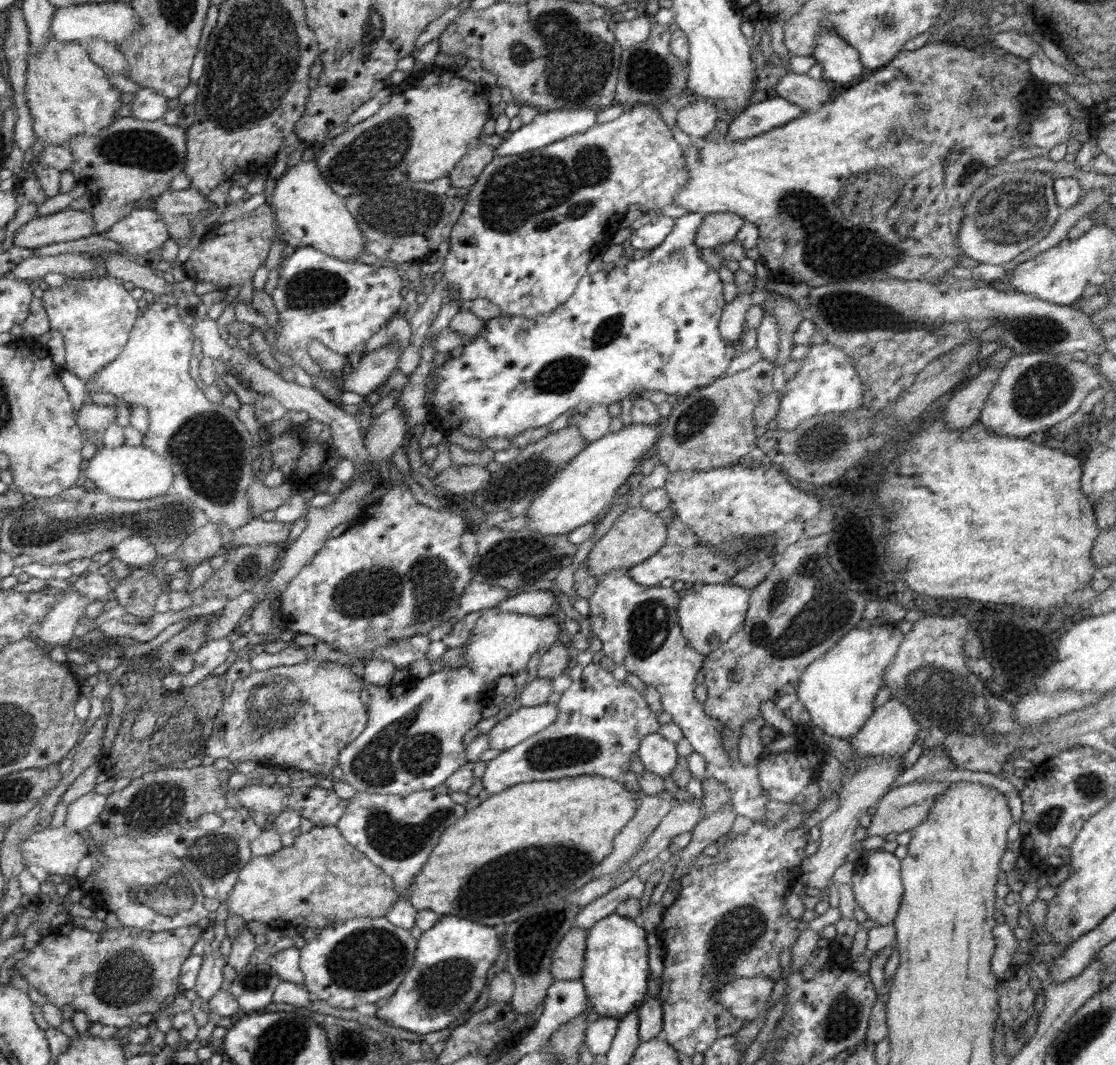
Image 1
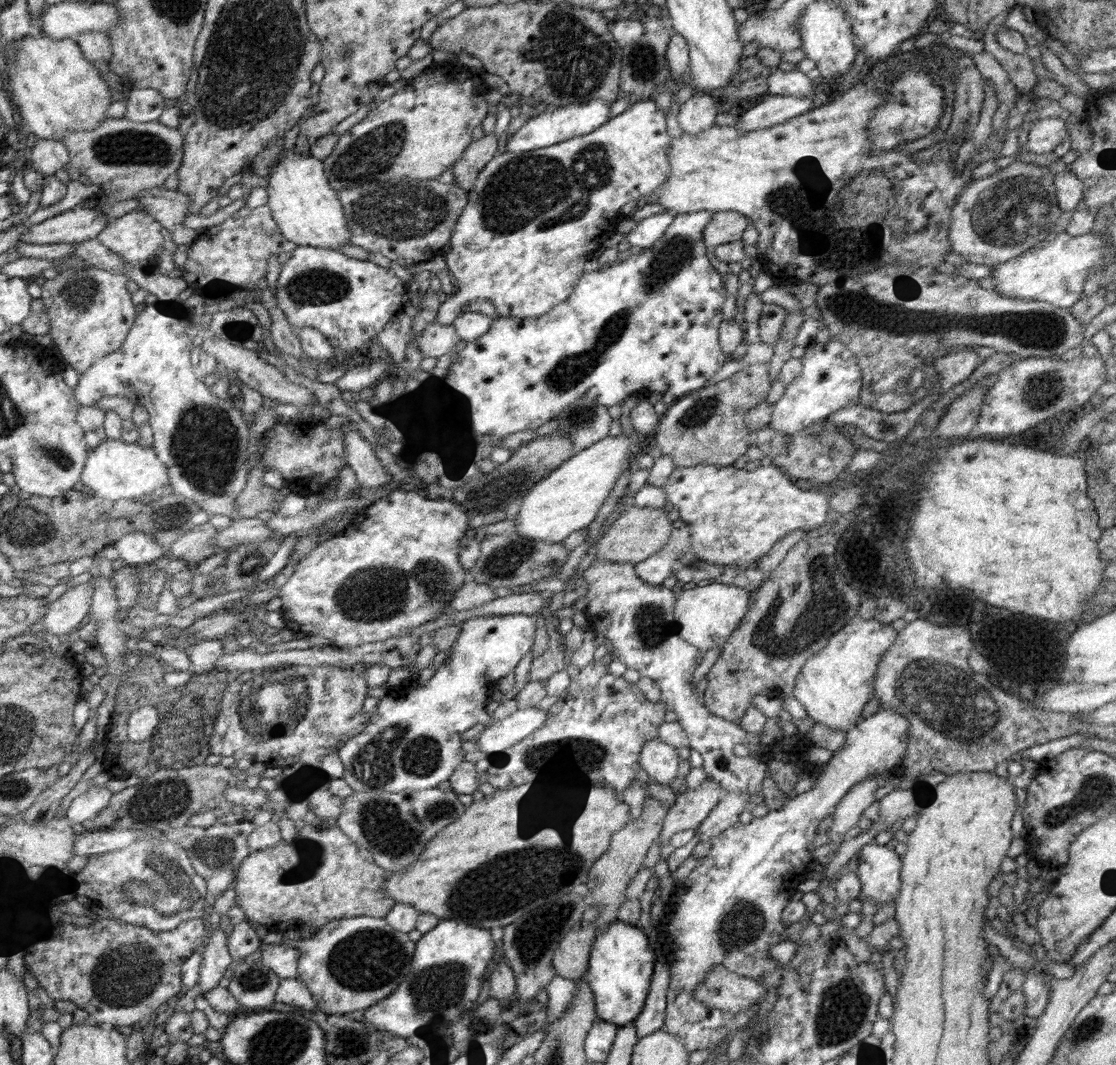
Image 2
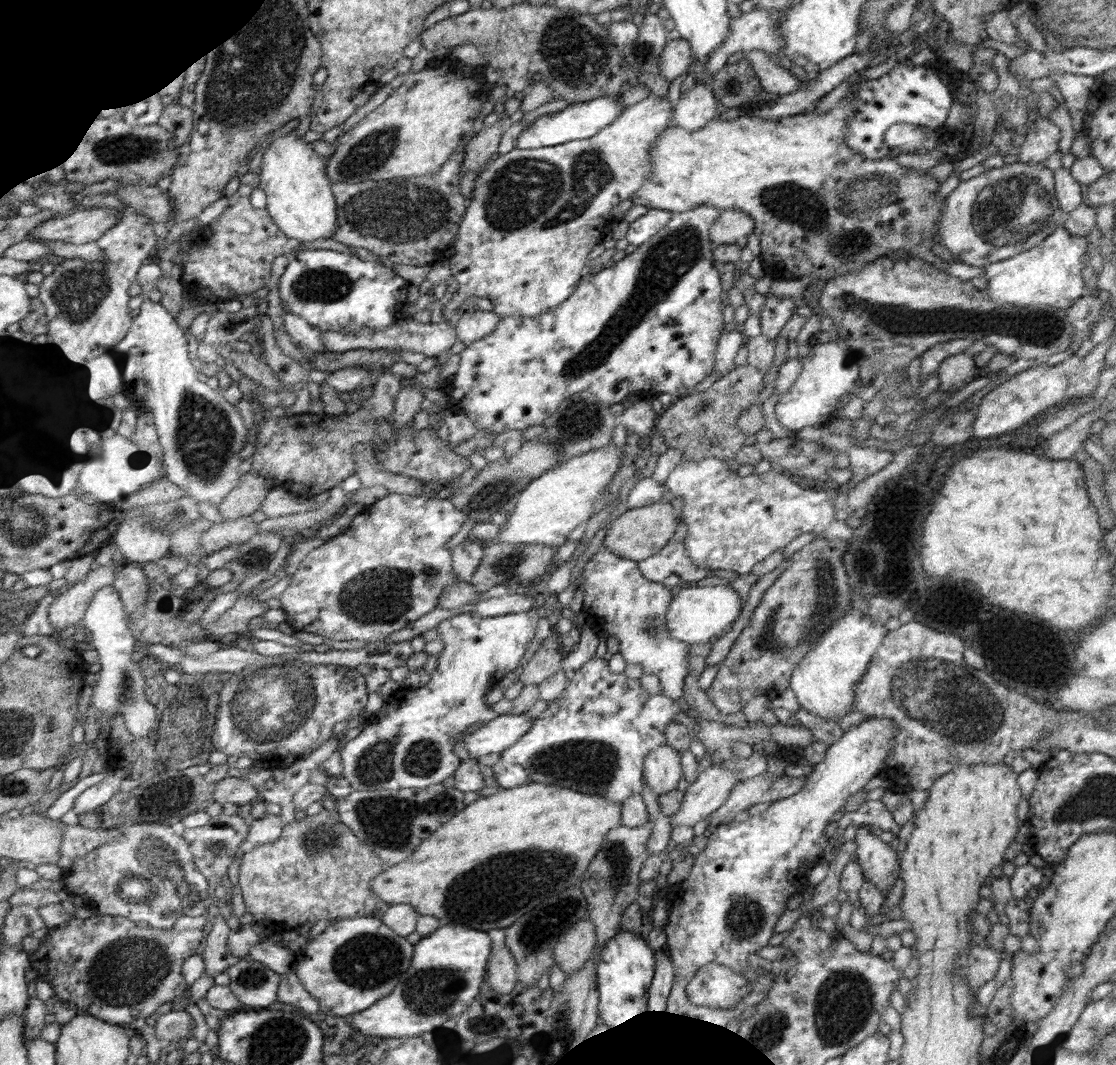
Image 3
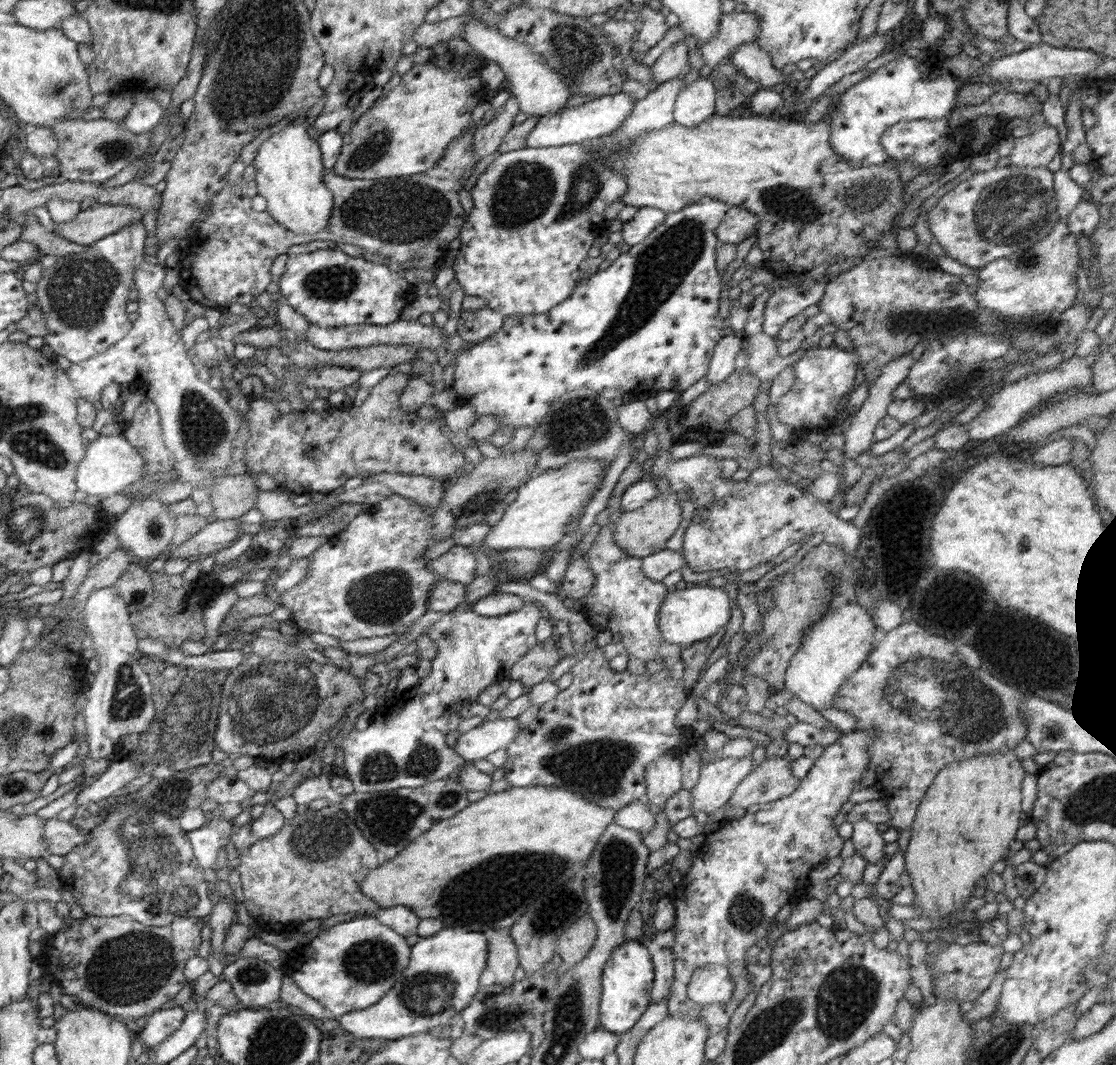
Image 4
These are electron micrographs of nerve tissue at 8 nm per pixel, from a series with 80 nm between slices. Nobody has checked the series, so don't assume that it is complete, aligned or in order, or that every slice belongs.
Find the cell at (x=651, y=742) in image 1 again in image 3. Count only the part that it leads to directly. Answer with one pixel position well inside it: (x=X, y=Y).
(x=663, y=770)

